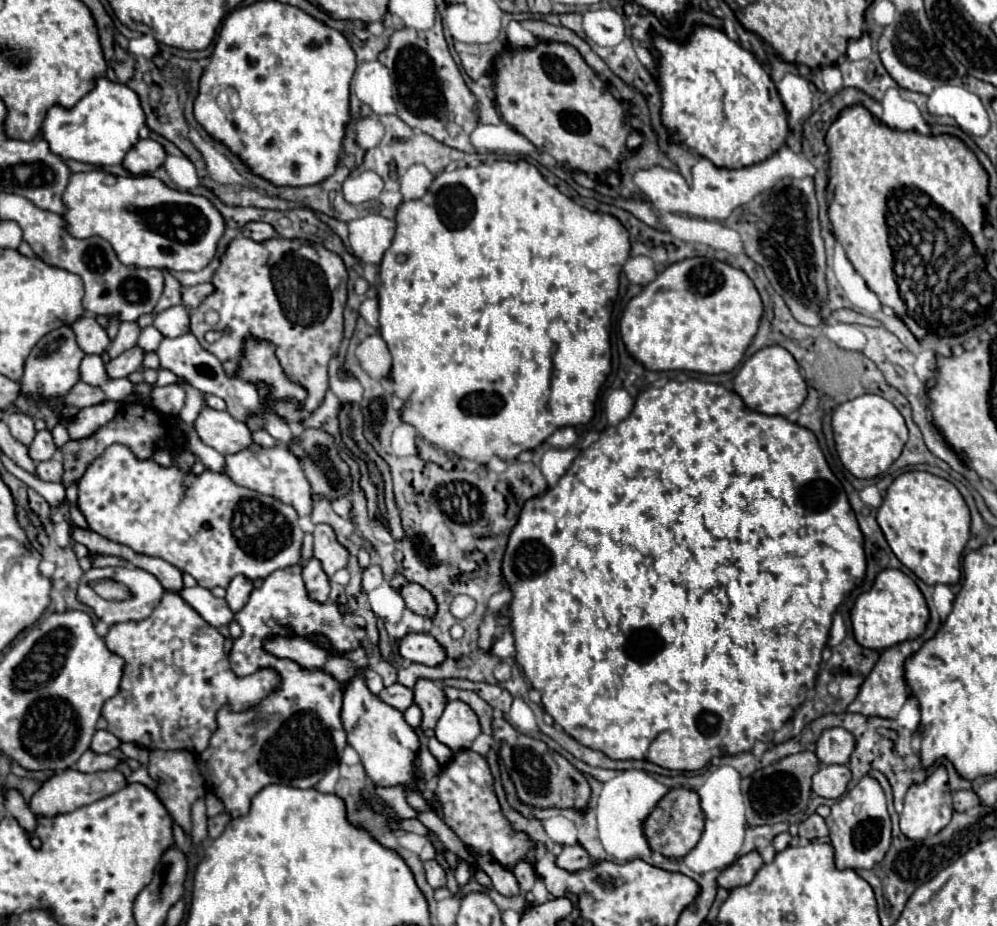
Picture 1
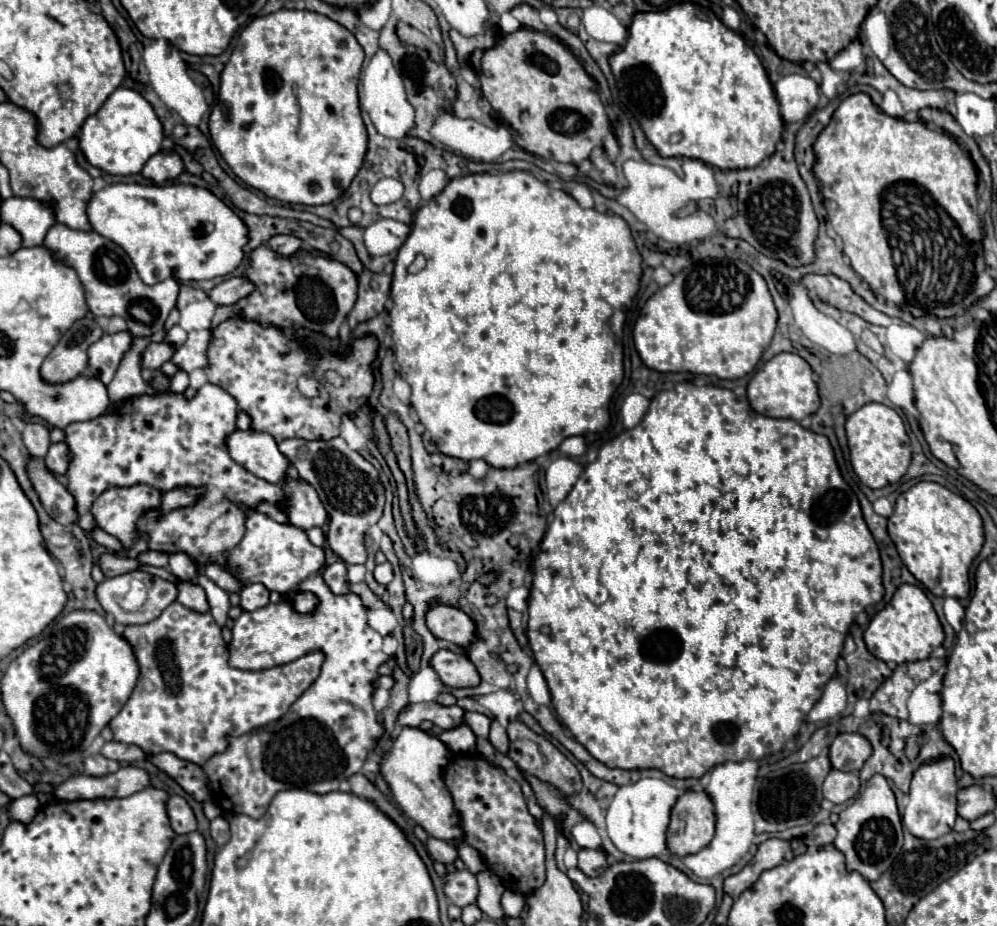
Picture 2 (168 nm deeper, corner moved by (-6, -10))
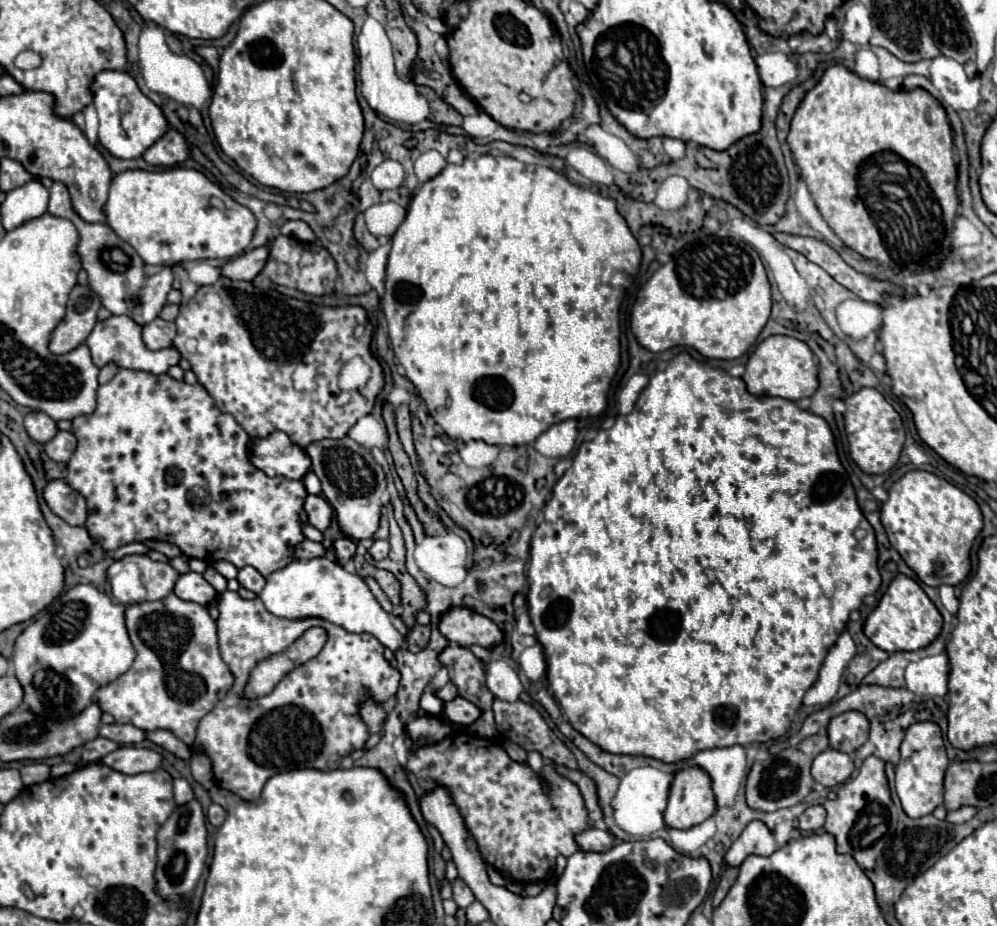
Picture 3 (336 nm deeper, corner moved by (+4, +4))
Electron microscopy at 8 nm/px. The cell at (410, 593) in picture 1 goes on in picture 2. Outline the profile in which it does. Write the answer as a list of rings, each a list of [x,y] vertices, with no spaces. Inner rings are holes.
[[[445,604],[431,606],[427,612],[427,626],[437,638],[447,640],[459,646],[461,650],[469,648],[469,644],[477,640],[473,620],[463,610],[453,606],[445,606]]]

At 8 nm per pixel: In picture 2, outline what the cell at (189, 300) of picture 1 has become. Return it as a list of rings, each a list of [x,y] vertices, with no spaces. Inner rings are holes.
[[[233,276],[221,282],[219,286],[215,286],[213,290],[209,290],[209,298],[219,306],[229,306],[249,296],[253,290],[255,290],[255,284],[247,276]]]

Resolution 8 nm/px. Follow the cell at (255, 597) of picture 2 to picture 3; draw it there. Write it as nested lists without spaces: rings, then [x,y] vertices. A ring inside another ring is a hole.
[[[253,566],[241,568],[239,574],[237,574],[237,580],[239,580],[239,584],[243,588],[247,588],[247,590],[251,590],[255,594],[259,594],[263,590],[263,586],[265,586],[265,578]]]

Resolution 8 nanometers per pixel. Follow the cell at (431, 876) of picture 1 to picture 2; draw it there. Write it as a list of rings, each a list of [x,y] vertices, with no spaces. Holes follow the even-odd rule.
[[[457,870],[455,874],[447,874],[445,894],[459,908],[465,908],[469,904],[475,904],[477,894],[479,894],[475,874],[471,874],[469,870],[461,870],[461,872]]]

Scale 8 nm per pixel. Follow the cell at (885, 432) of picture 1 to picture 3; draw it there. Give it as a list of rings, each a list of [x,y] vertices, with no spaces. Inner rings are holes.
[[[861,388],[859,392],[851,394],[845,398],[845,406],[847,410],[843,418],[851,458],[865,474],[885,474],[899,460],[905,442],[905,430],[899,414],[875,388]]]

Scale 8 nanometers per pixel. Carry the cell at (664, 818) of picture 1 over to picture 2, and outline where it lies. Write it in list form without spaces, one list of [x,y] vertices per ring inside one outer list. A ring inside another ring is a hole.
[[[687,790],[679,796],[671,812],[667,848],[677,856],[695,854],[705,848],[715,832],[713,802],[707,792]]]

